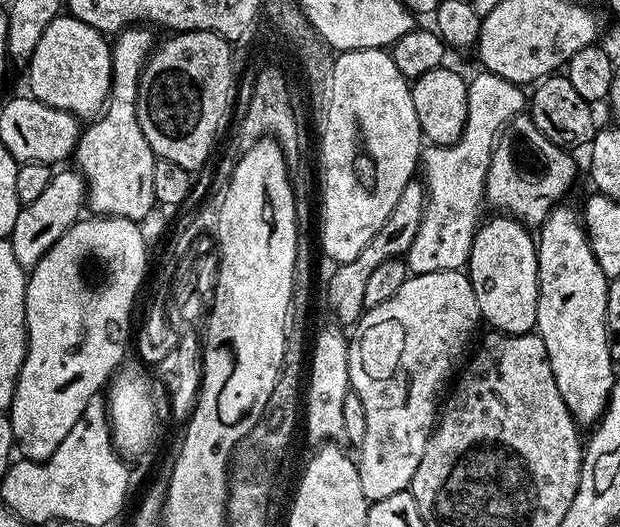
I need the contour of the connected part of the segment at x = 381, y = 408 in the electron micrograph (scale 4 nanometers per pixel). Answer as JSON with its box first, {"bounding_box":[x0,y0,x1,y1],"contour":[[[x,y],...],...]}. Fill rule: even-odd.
{"bounding_box":[348,269,482,502],"contour":[[[458,269],[409,275],[394,299],[386,299],[386,303],[378,303],[378,307],[361,313],[348,342],[348,383],[351,392],[362,399],[362,408],[366,411],[366,439],[358,446],[360,457],[356,470],[358,479],[362,479],[362,495],[366,495],[368,502],[398,495],[411,486],[422,451],[426,451],[426,443],[438,420],[442,394],[461,368],[479,325],[482,318],[474,287],[468,282],[467,272]]]}

